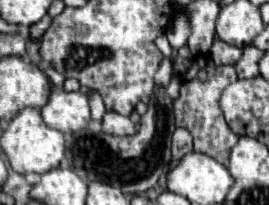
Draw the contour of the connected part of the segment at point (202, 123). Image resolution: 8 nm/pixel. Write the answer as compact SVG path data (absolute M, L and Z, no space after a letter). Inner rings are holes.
M208 61L206 65L202 65L198 69L198 73L194 75L194 79L190 81L182 81L182 89L180 89L180 97L174 101L174 115L176 115L176 127L184 127L190 131L190 135L194 137L194 149L198 153L210 155L212 159L216 159L218 163L226 165L228 163L228 153L230 149L236 145L238 137L232 135L230 127L224 121L224 115L220 111L218 99L220 93L224 91L226 85L230 85L232 81L236 81L236 69L234 65L214 65L212 61Z

